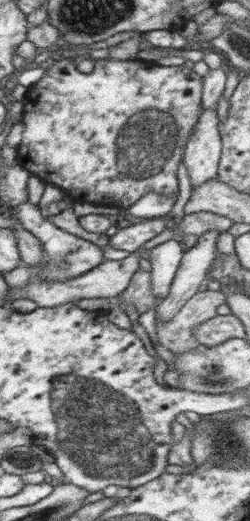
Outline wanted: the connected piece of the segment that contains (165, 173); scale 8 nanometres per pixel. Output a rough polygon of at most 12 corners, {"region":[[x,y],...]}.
{"region":[[57,56],[17,162],[69,200],[178,195],[186,65]]}

